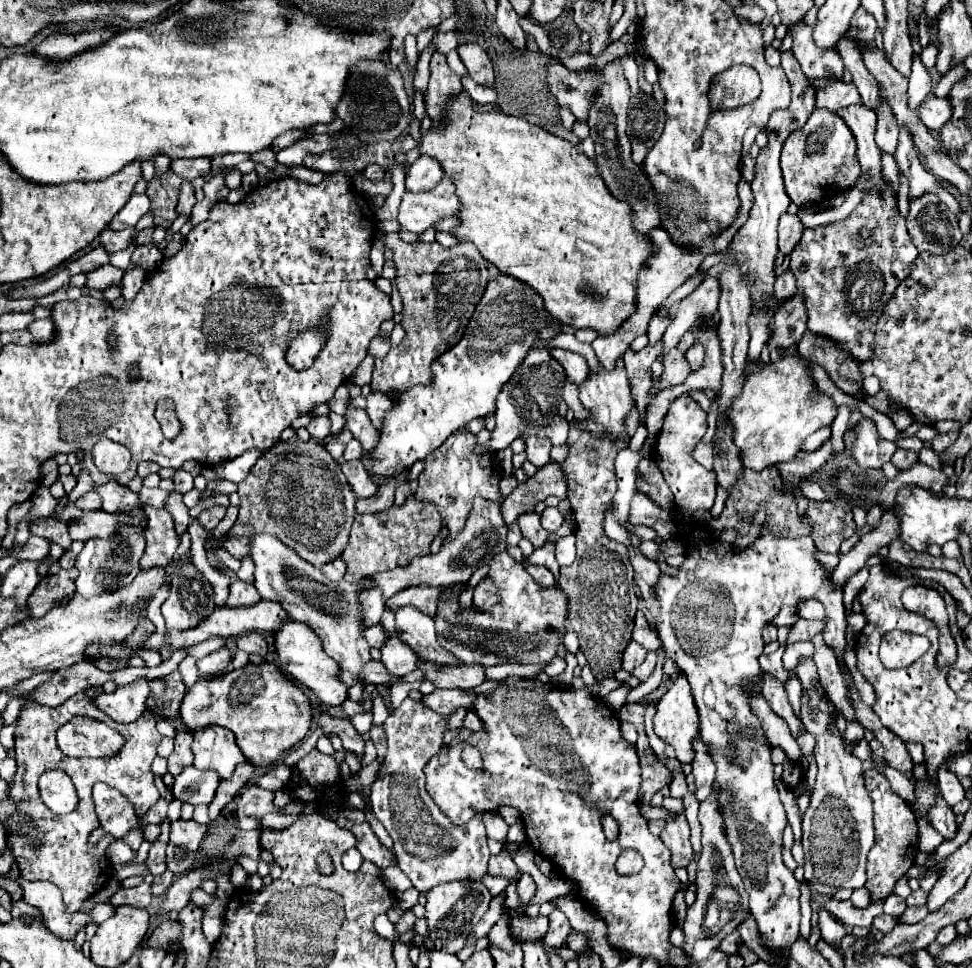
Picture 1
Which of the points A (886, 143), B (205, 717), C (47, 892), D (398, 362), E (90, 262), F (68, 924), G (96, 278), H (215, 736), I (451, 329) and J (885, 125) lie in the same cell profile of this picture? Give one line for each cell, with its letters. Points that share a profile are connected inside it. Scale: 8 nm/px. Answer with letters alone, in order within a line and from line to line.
A J
B
C F
D I
E
G
H

